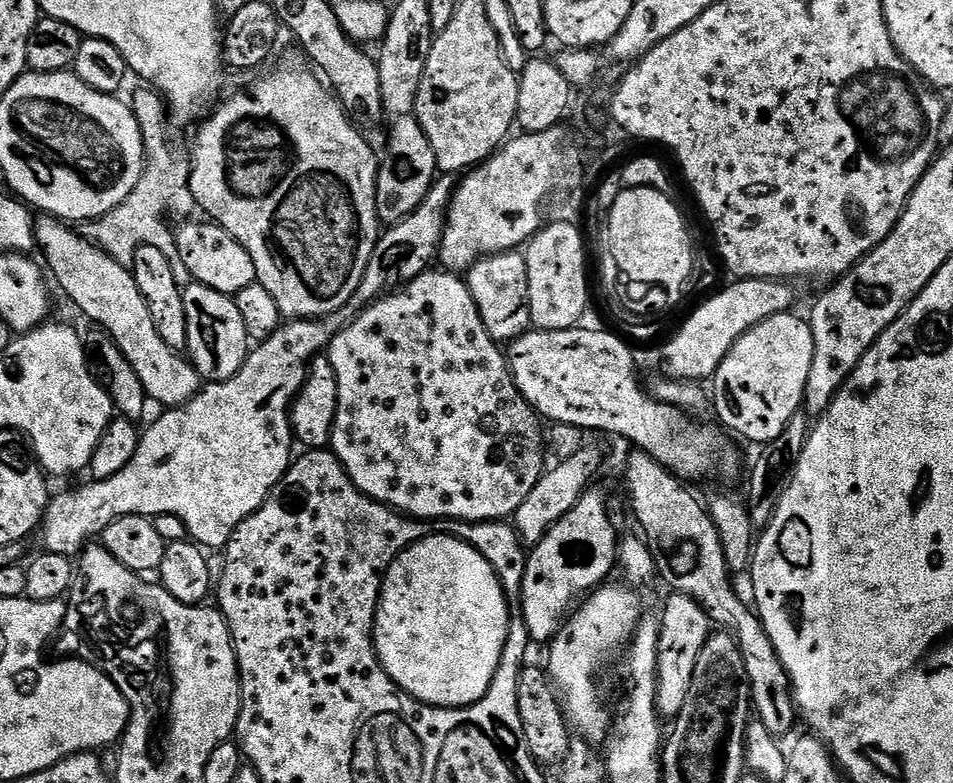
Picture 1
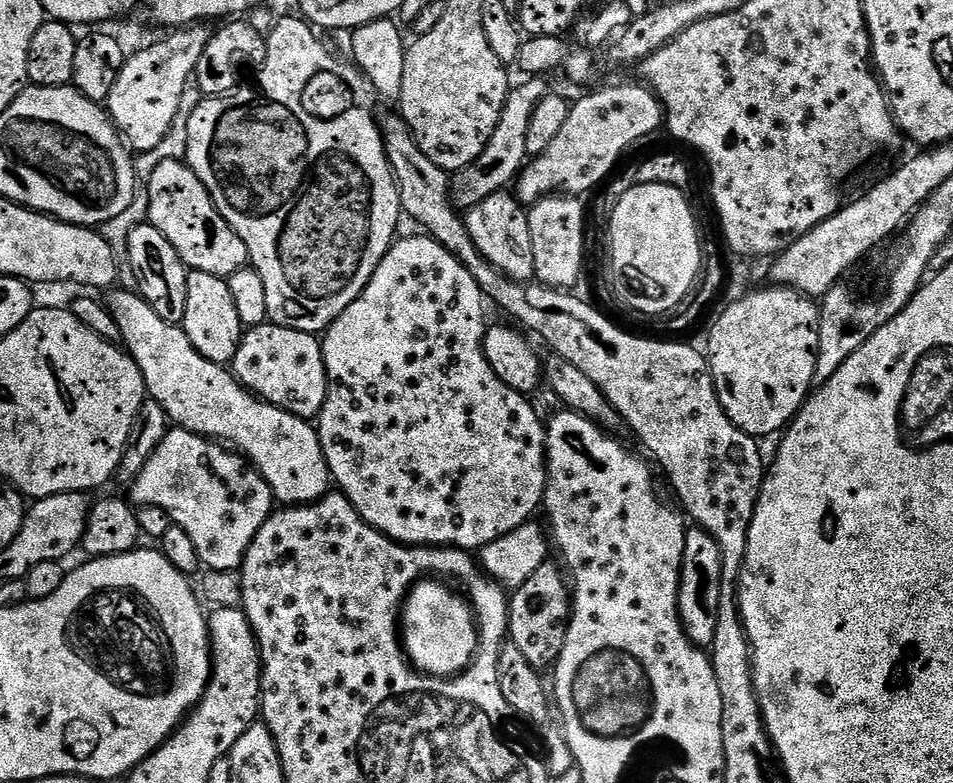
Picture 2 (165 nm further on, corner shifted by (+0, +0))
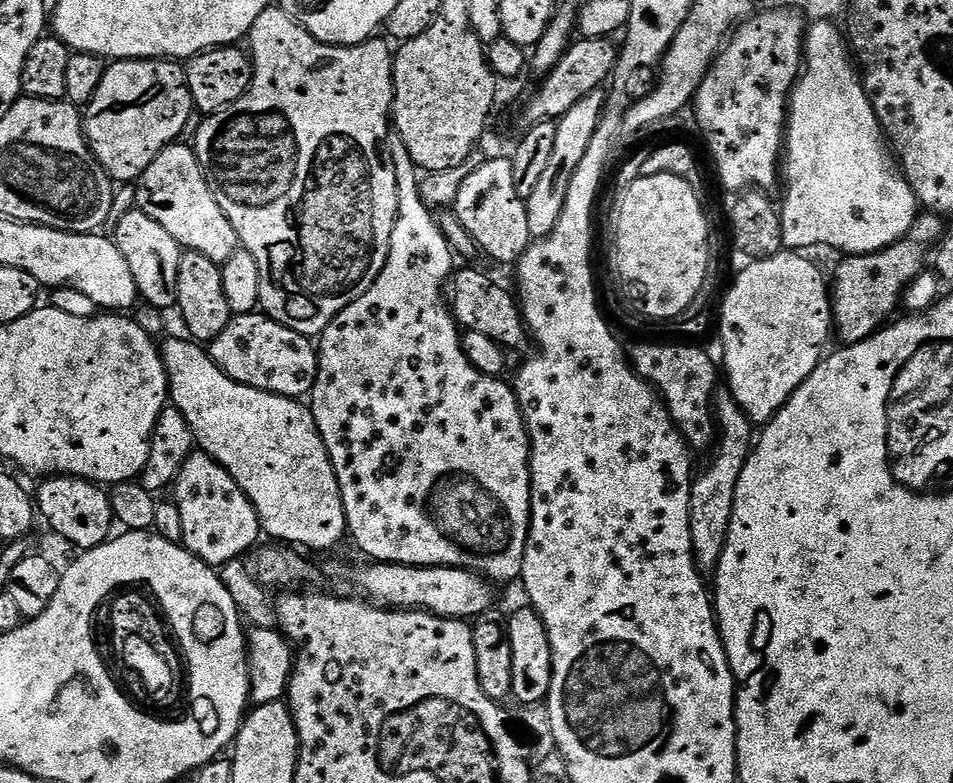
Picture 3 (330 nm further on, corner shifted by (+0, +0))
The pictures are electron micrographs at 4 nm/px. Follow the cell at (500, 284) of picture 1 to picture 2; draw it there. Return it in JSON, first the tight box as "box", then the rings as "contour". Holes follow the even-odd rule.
{"box":[464,191,536,282],"contour":[[[511,191],[495,192],[482,202],[467,209],[464,224],[474,246],[503,276],[528,282],[536,275],[534,270],[534,242],[530,242],[530,222],[525,205]]]}

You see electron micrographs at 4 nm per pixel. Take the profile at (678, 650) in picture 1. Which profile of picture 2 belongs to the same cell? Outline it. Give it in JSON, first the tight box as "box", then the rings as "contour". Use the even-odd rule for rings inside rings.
{"box":[678,526,722,650],"contour":[[[692,526],[684,534],[684,557],[680,567],[678,610],[684,633],[692,644],[708,650],[714,642],[714,629],[718,627],[718,602],[722,598],[722,556],[718,542],[706,529]]]}

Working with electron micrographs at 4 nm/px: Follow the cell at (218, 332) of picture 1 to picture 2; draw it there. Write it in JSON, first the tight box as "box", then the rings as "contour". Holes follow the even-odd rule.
{"box":[182,271,242,365],"contour":[[[189,271],[186,282],[186,314],[182,327],[194,350],[198,350],[202,358],[215,364],[231,365],[240,345],[242,325],[225,277]]]}

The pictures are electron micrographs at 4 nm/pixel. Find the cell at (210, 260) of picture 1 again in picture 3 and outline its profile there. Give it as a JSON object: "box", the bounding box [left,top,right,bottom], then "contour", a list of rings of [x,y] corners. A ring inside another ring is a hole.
{"box":[134,142,240,265],"contour":[[[184,142],[168,144],[156,155],[154,162],[146,166],[146,170],[134,184],[134,204],[139,211],[150,214],[150,218],[154,218],[154,222],[158,222],[158,226],[162,226],[162,230],[166,230],[166,234],[170,234],[170,238],[174,238],[174,242],[178,242],[181,249],[206,254],[210,262],[222,265],[226,258],[230,258],[230,254],[234,254],[240,247],[240,239],[234,226],[230,226],[230,218],[226,218],[222,206],[218,206],[206,182],[195,147],[188,145],[187,148]]]}

